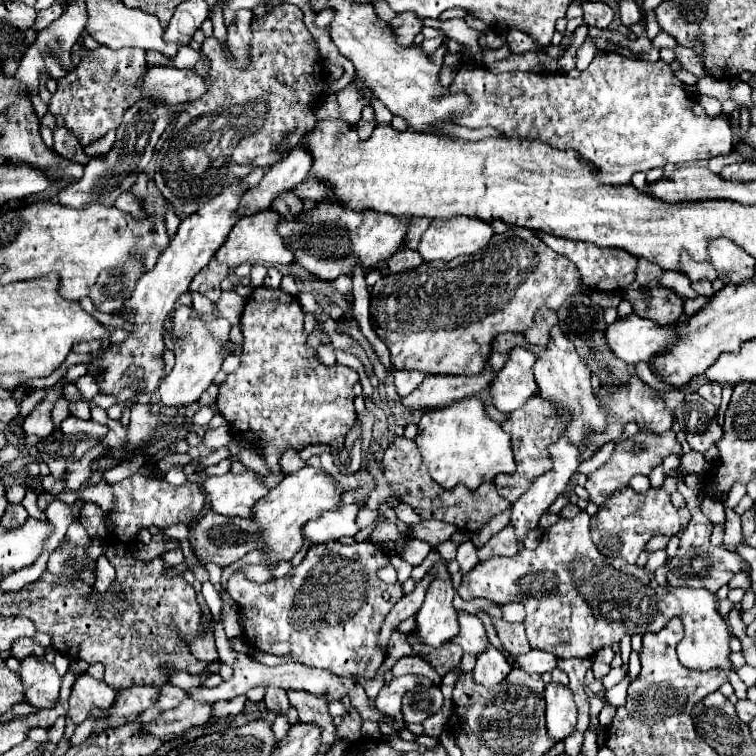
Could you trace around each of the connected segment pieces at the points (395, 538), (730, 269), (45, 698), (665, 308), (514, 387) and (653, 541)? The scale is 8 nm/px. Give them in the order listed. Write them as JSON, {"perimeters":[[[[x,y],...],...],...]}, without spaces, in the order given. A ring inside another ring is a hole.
{"perimeters":[[[[379,519],[379,525],[377,529],[373,531],[370,536],[372,542],[377,541],[377,543],[387,543],[387,541],[393,541],[393,543],[399,543],[401,539],[401,533],[397,529],[397,525],[393,521],[385,521],[385,519]]],[[[713,239],[709,243],[709,263],[725,285],[741,283],[755,275],[755,259],[739,245],[733,245],[733,241]]],[[[27,657],[19,667],[19,677],[23,681],[25,703],[33,705],[35,709],[55,707],[61,677],[51,663],[37,657]]],[[[639,259],[637,279],[623,291],[623,297],[633,305],[633,313],[651,319],[657,325],[677,323],[683,313],[683,299],[671,289],[659,285],[663,269],[651,261]]],[[[513,349],[509,353],[509,361],[489,385],[491,403],[503,411],[511,413],[525,405],[525,401],[535,393],[537,383],[533,379],[533,363],[535,355],[527,349]]],[[[655,535],[655,537],[651,537],[649,541],[647,541],[647,545],[645,545],[645,551],[649,551],[649,553],[653,553],[653,551],[657,551],[657,549],[663,549],[665,545],[667,545],[667,541],[670,541],[673,536],[665,536],[665,535]]]]}

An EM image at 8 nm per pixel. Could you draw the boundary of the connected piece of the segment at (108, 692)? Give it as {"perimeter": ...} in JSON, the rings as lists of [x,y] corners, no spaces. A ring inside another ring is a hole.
{"perimeter":[[[81,675],[71,687],[67,717],[71,717],[75,725],[81,725],[89,717],[91,709],[109,709],[115,701],[115,695],[117,691],[105,681],[93,679],[91,675]]]}

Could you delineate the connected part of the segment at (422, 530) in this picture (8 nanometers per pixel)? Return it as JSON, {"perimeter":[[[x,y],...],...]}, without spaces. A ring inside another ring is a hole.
{"perimeter":[[[421,521],[417,525],[409,525],[409,531],[415,539],[425,541],[431,547],[437,547],[439,543],[447,541],[457,529],[453,525],[445,525],[441,521]]]}

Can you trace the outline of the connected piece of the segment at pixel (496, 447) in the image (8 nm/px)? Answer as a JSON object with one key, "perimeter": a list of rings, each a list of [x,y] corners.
{"perimeter":[[[467,397],[441,409],[425,411],[419,421],[415,443],[429,475],[443,489],[453,489],[459,483],[467,489],[477,489],[481,483],[493,481],[499,473],[513,473],[515,469],[509,433],[485,415],[485,405],[477,397]]]}

